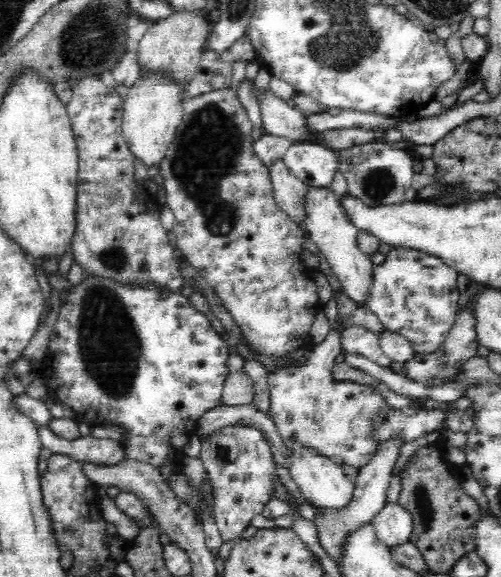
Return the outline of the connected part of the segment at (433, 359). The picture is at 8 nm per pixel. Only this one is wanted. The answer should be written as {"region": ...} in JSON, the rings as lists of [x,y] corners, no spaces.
{"region":[[[441,348],[432,353],[416,353],[404,364],[407,377],[426,387],[451,382],[461,372],[461,366],[440,366]]]}

